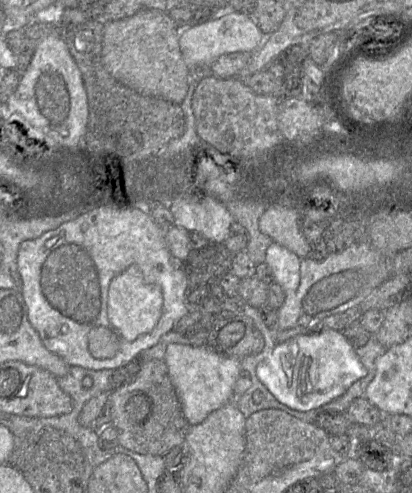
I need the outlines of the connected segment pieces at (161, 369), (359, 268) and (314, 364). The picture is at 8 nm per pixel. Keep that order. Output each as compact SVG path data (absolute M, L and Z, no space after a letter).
M164 360L144 361L132 380L107 395L111 423L118 431L116 442L120 446L138 454L163 456L174 447L183 445L190 425Z
M353 244L340 253L330 253L322 261L315 261L310 258L303 258L300 261L300 283L295 292L285 292L285 300L278 311L278 330L286 331L295 327L316 326L324 318L345 311L356 311L360 303L378 286L380 286L389 277L389 261L377 249L370 244Z
M336 330L298 335L277 343L256 367L258 379L280 403L302 412L337 399L366 374L367 370L359 360L354 346L341 331Z

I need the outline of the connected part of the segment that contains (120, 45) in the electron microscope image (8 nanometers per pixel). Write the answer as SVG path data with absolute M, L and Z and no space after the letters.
M142 8L130 17L105 23L101 58L117 81L141 95L180 105L187 94L189 70L180 51L178 27L168 13Z

